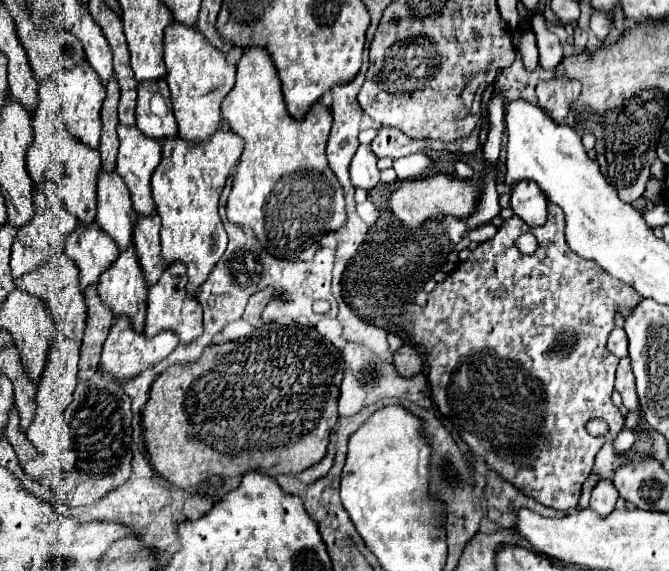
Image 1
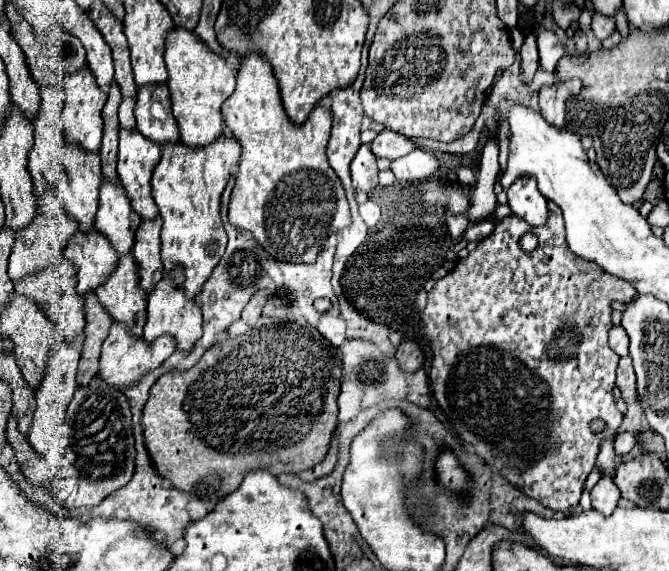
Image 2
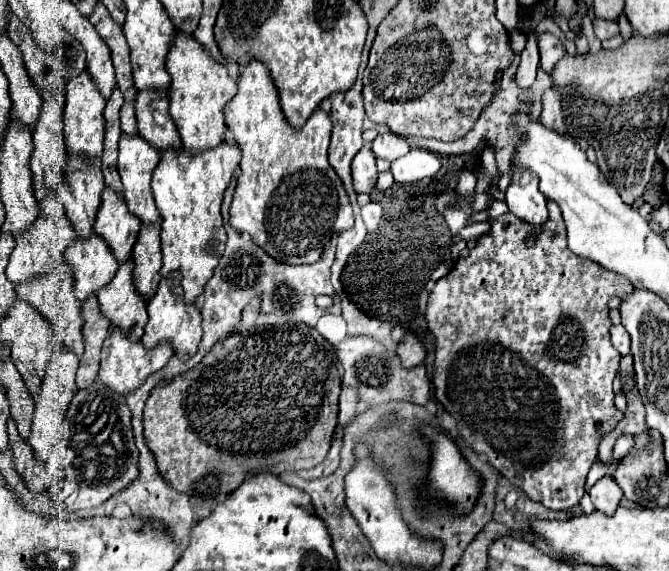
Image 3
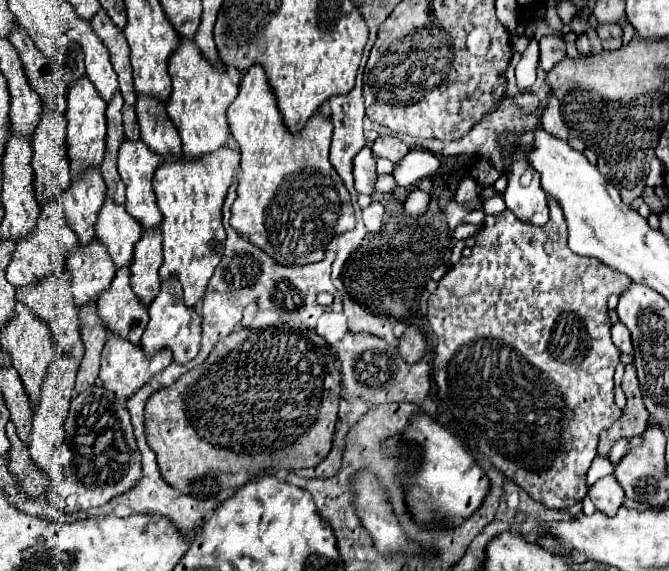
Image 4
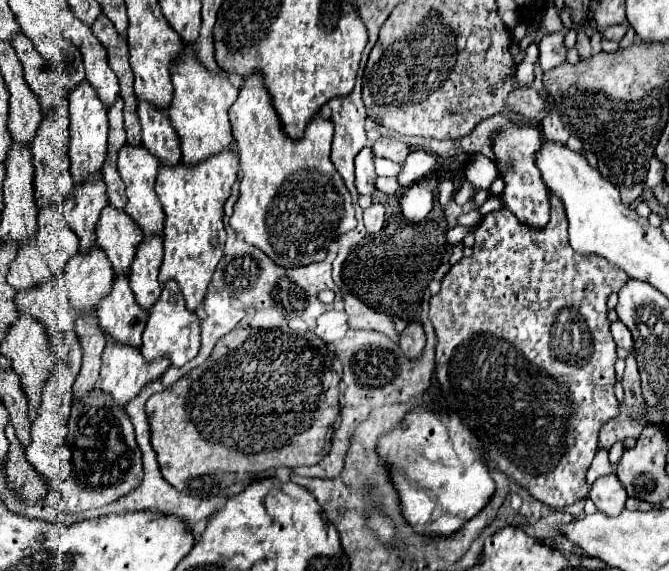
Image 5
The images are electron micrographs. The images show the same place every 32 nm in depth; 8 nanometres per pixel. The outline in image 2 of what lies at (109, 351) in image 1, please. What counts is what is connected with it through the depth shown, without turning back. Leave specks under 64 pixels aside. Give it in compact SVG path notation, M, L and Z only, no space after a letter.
M114 324L110 328L108 338L102 344L102 358L100 358L100 376L112 384L118 390L124 390L126 386L134 384L136 380L140 380L148 370L158 368L172 352L176 350L176 342L172 340L172 336L160 336L154 342L144 342L142 336L132 336L132 332L128 332L128 328L124 328L124 324Z

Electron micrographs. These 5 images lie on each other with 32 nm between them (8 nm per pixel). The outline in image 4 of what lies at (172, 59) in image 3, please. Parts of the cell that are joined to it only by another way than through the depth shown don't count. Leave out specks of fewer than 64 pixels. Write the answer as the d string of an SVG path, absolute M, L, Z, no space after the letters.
M180 36L178 48L168 60L168 72L172 78L172 96L168 100L168 116L178 128L182 138L184 156L198 158L202 154L214 152L228 142L228 122L226 108L238 94L238 86L228 78L224 68L214 66L202 52L196 48L194 40L184 40Z

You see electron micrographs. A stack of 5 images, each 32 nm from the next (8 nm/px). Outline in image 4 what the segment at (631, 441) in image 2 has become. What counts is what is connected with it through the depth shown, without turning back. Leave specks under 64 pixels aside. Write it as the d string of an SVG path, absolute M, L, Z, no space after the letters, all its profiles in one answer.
M624 438L624 440L618 440L614 446L612 446L612 452L610 452L610 462L618 462L626 452L630 450L630 440Z

